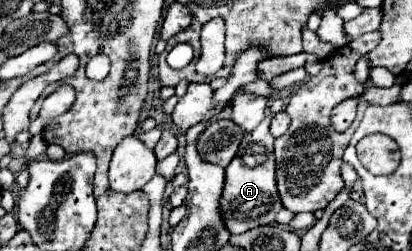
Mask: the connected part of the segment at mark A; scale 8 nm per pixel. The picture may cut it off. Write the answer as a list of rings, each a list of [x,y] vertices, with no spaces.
[[[263,119],[257,129],[247,133],[239,145],[239,153],[233,157],[225,171],[225,187],[221,195],[221,217],[231,235],[245,233],[259,225],[271,225],[281,211],[281,201],[275,185],[275,137],[269,133],[269,119]]]

